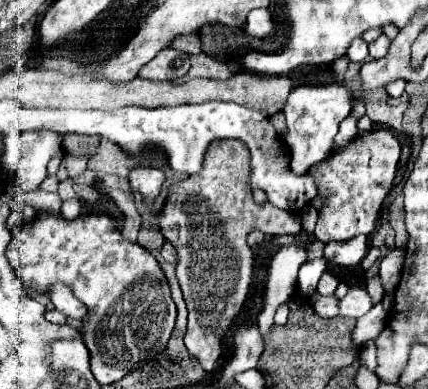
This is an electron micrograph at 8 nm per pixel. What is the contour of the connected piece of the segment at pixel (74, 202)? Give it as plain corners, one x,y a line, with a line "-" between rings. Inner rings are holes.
71,198
71,200
65,200
63,208
61,208
61,214
67,218
67,220
73,220
77,218
81,212
81,202
77,198

